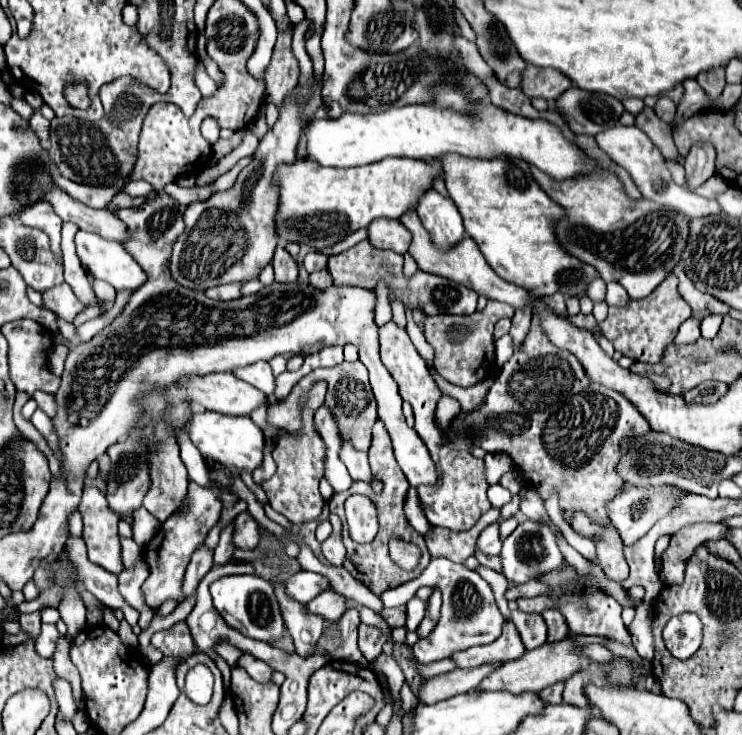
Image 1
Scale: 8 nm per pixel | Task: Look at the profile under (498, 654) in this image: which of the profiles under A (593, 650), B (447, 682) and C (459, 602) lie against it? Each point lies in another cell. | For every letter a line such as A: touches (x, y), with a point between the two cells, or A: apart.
A: apart
B: touches (479, 665)
C: touches (481, 645)

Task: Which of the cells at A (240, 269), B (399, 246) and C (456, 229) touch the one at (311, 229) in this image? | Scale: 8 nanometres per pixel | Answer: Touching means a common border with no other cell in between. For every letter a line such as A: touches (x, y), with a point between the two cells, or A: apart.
A: touches (279, 197)
B: touches (383, 217)
C: touches (421, 197)

